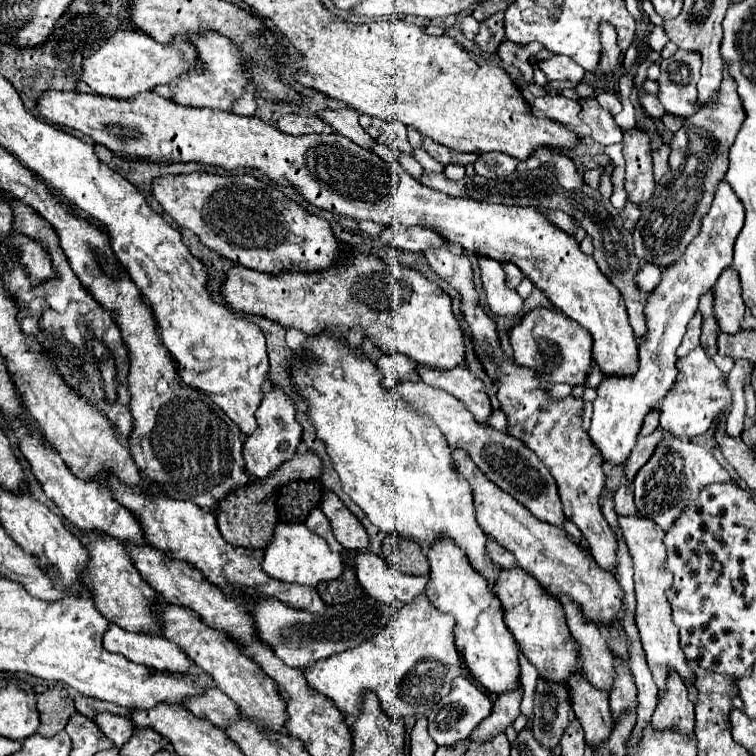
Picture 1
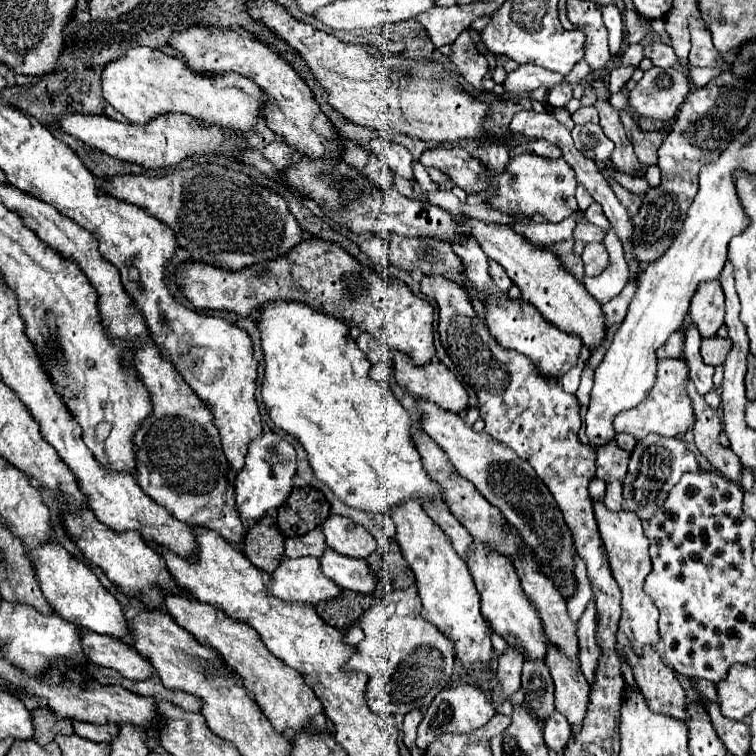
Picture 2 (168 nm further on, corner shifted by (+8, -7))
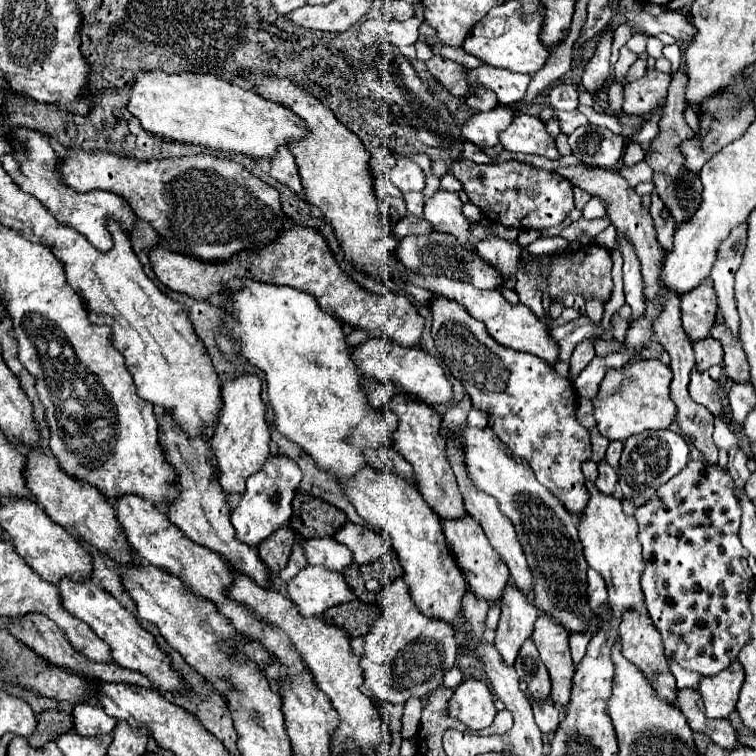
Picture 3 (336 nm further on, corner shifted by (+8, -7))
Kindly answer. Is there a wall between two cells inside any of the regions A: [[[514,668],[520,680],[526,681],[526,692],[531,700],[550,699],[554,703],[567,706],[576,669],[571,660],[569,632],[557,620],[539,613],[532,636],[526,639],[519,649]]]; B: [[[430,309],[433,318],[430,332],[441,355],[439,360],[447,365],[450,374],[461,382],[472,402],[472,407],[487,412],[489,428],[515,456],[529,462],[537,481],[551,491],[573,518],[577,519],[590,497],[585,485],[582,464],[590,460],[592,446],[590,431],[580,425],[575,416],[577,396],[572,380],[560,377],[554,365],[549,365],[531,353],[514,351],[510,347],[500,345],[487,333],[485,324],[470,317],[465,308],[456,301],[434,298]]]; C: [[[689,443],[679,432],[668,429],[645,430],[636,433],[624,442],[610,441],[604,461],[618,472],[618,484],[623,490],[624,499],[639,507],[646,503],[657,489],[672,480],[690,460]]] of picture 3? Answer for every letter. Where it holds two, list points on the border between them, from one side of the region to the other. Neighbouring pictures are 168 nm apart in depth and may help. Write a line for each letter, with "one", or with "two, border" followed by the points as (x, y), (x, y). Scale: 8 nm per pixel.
A: two, border (530, 637), (538, 652), (539, 660), (544, 665), (549, 676), (551, 683), (549, 698)
B: one
C: two, border (623, 442), (619, 455), (618, 471)

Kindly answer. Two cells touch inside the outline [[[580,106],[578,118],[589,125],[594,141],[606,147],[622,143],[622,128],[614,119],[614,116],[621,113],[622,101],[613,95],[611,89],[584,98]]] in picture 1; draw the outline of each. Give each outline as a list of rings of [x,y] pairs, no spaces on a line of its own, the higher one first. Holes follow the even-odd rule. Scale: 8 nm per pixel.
[[[611,89],[601,92],[601,94],[597,94],[597,96],[594,96],[594,100],[597,101],[601,108],[608,110],[612,116],[617,116],[617,114],[621,113],[622,101],[613,95]]]
[[[594,97],[584,98],[580,106],[578,118],[589,125],[594,141],[606,147],[622,143],[622,128],[615,123],[614,116],[608,110],[599,106]]]

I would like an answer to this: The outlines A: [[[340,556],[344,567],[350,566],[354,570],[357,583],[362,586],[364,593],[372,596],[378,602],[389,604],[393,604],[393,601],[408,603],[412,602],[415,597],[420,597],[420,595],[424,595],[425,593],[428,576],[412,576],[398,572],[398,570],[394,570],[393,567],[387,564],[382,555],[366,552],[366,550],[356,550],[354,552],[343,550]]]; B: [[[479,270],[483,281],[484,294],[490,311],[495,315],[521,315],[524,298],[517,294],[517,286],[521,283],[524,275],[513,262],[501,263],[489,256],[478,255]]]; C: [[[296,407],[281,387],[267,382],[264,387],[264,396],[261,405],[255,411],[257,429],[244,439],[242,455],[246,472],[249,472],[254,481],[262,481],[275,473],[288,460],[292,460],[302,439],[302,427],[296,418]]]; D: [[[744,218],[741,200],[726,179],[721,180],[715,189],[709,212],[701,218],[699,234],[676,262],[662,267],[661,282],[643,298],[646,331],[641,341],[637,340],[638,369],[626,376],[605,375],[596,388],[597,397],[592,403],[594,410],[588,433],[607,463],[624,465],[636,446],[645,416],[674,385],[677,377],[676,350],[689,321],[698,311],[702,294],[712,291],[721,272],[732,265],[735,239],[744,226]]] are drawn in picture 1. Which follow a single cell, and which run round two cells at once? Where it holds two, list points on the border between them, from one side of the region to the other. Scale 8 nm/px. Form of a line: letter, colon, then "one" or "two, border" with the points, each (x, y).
A: one
B: two, border (502, 263), (505, 283), (515, 289)
C: one
D: one

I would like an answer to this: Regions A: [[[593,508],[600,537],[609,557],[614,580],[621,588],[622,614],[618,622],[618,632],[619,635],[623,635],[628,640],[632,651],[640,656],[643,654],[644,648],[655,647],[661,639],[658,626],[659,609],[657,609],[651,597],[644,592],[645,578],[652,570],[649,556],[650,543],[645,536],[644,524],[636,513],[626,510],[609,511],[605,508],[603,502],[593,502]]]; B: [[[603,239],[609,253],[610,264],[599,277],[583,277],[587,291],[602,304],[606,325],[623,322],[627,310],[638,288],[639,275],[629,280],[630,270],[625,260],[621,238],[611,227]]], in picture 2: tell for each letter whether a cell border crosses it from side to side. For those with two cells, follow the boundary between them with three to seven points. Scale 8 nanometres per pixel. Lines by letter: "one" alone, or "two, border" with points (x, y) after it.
A: one
B: two, border (629, 280), (617, 294), (602, 304)

